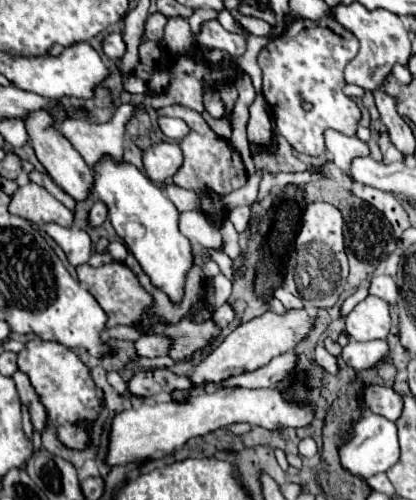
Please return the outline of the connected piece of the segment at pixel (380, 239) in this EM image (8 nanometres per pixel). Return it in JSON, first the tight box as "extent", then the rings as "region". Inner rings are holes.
{"extent":[303,179,391,287],"region":[[[319,179],[319,181],[311,181],[311,183],[303,185],[303,195],[305,195],[307,203],[325,201],[325,203],[335,205],[343,213],[343,221],[345,221],[345,233],[343,233],[345,235],[345,249],[347,249],[349,267],[351,267],[349,277],[347,277],[347,283],[351,287],[359,287],[377,269],[377,265],[391,253],[389,251],[391,233],[385,229],[381,215],[377,211],[373,211],[371,207],[367,207],[357,197],[353,197],[349,189],[341,187],[333,179]]]}

